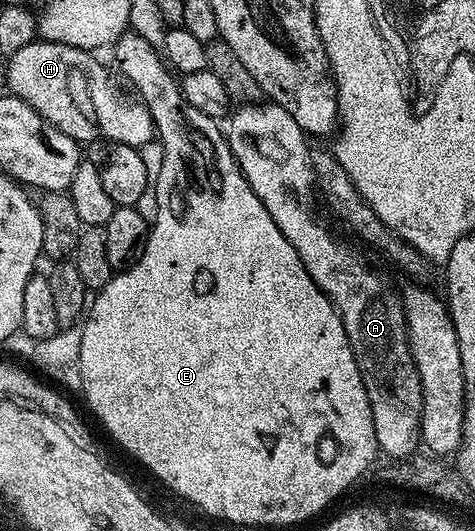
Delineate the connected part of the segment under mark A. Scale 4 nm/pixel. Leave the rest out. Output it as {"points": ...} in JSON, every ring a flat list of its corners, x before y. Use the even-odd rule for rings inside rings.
{"points":[[256,102,236,107,230,113,231,129,226,129,227,144,231,148,233,158,238,162,243,177,249,182,253,194,269,210,269,218,277,222,277,230,289,238,289,246,297,250,305,270,309,270,309,278,317,282,317,286,333,302,339,311,341,322,345,326,345,334,349,338,349,346,355,355,357,366,361,370,361,378,365,382,365,394,369,394,369,406,373,410,373,430,379,443,378,451,383,452,392,461,398,462,414,453,421,444,421,412,423,410,423,394,421,378,417,374,417,366,413,360,407,323,403,309,403,297,400,289,391,288,391,284,374,268,351,244,346,244,339,236,334,236,319,221,317,204,317,185,315,172,311,168,312,149,307,148,309,137,297,126,293,114,279,104]]}

